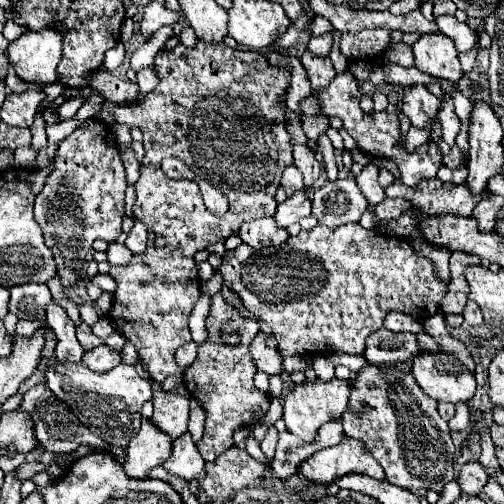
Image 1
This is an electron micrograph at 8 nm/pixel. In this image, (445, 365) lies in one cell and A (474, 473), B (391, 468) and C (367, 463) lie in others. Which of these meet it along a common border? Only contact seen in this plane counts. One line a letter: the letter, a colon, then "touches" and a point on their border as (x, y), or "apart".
A: apart
B: touches (422, 389)
C: apart

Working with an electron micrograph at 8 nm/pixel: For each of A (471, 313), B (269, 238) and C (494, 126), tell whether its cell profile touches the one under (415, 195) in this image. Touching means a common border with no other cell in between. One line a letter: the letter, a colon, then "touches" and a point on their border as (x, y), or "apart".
A: apart
B: apart
C: touches (472, 192)

